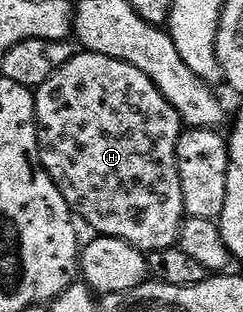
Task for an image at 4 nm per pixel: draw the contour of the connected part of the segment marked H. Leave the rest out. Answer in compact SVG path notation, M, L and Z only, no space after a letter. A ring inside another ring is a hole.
M78 52L65 66L55 70L50 76L50 80L35 87L34 97L36 99L36 135L40 141L40 159L50 180L54 180L58 192L62 192L73 215L81 223L84 221L90 229L96 230L92 232L97 235L126 240L134 248L144 251L145 255L177 245L180 241L180 226L186 217L182 180L178 172L178 156L176 155L178 140L182 133L182 123L178 112L170 104L170 100L166 100L166 96L162 96L162 92L158 92L158 88L150 80L150 76L146 76L146 72L134 68L134 64L126 64L122 60L114 60L110 56L101 54Z

